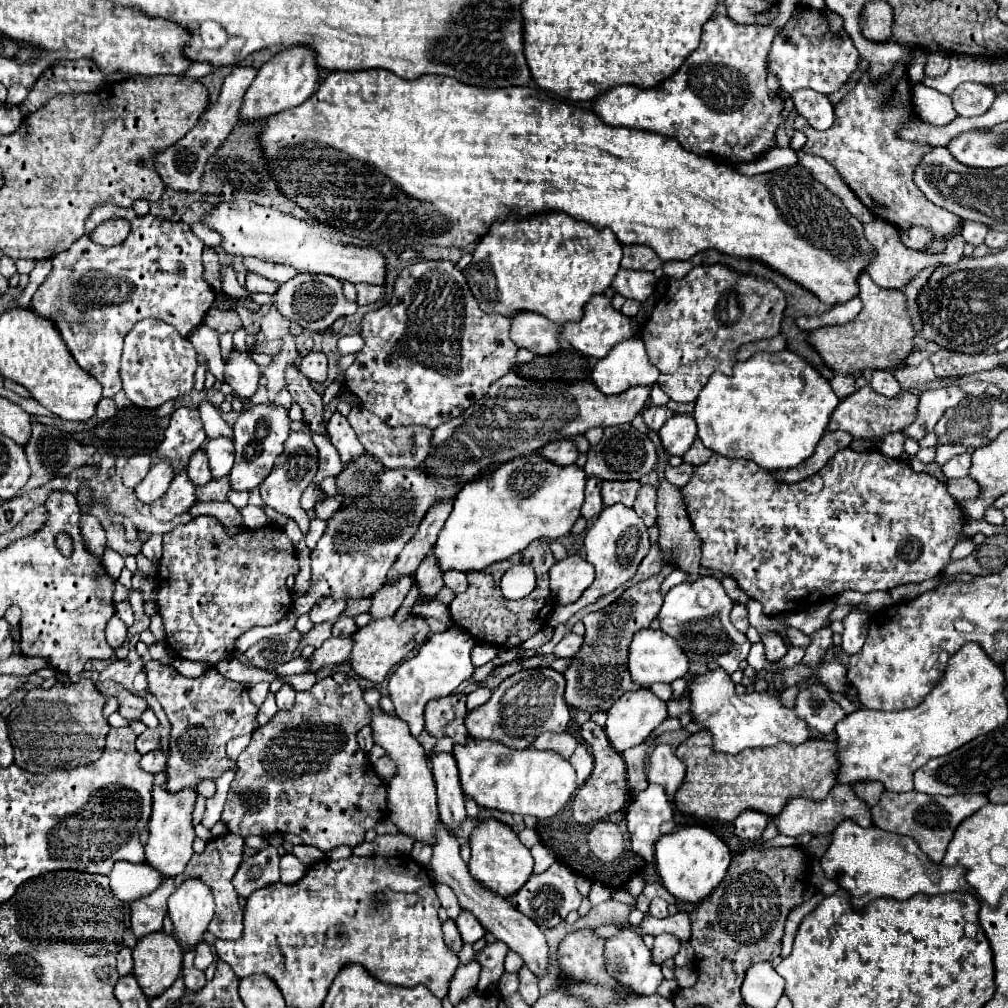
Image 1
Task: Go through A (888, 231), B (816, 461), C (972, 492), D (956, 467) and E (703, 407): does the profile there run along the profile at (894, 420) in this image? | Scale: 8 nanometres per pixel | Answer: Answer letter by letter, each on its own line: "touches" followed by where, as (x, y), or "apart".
A: apart
B: touches (842, 431)
C: apart
D: apart
E: touches (831, 414)

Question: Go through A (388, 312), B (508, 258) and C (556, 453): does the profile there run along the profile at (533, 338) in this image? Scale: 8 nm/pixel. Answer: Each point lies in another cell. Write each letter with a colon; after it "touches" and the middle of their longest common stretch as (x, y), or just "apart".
A: touches (510, 336)
B: touches (538, 313)
C: apart

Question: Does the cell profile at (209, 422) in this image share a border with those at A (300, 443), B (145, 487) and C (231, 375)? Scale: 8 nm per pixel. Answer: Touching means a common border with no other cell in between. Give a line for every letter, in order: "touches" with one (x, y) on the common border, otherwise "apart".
A: apart
B: apart
C: apart

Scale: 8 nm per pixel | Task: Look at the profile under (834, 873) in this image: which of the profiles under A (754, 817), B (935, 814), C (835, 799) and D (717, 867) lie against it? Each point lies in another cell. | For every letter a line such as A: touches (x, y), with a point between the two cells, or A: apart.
A: apart
B: touches (911, 838)
C: touches (854, 821)
D: apart

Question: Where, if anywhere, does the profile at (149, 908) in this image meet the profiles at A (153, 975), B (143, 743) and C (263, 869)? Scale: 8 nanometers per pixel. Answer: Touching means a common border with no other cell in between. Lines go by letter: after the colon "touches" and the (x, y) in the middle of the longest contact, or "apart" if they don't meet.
A: touches (149, 933)
B: apart
C: apart

